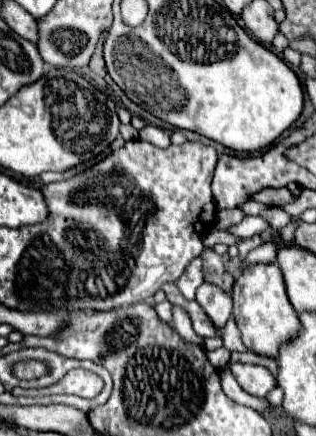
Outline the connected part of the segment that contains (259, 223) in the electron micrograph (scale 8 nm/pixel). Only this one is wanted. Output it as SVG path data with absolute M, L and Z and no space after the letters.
M247 215L239 225L233 225L233 227L227 227L225 231L227 233L231 233L231 235L239 235L241 239L245 237L253 237L255 233L261 233L261 231L265 231L269 225L267 225L267 221L263 219L263 217L251 217L251 215Z

